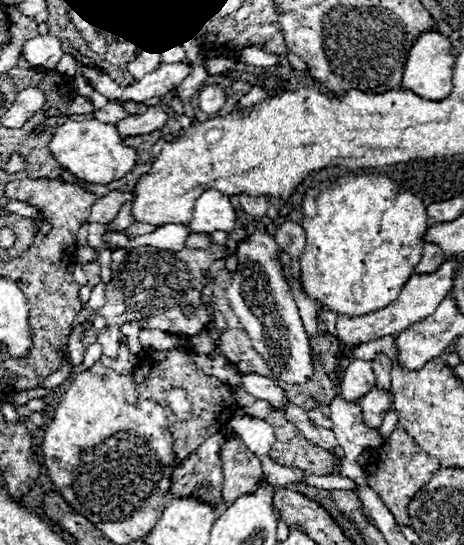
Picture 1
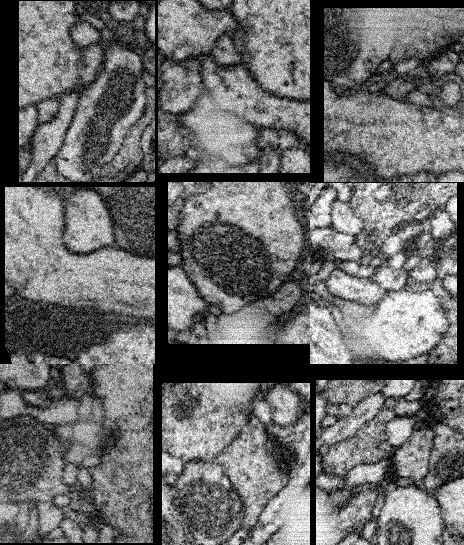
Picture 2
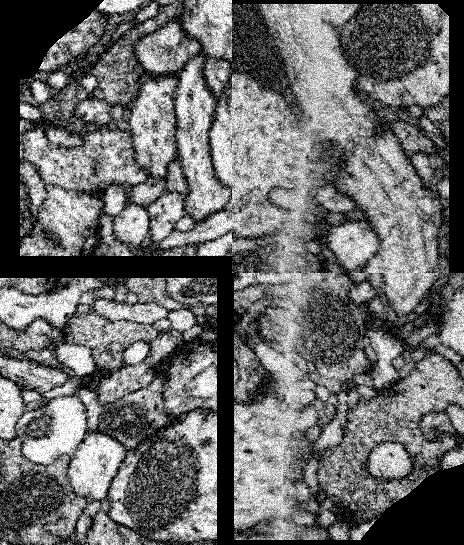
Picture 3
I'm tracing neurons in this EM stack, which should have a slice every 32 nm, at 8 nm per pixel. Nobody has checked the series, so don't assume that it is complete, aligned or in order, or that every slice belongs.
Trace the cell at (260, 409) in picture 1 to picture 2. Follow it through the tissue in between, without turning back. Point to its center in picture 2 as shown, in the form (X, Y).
(405, 409)

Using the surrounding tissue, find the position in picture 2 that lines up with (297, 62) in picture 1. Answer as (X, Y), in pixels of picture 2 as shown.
(380, 69)

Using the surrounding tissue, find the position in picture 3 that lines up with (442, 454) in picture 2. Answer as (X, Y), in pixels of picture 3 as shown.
(129, 406)

